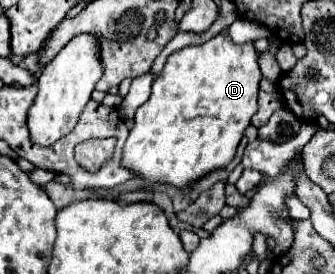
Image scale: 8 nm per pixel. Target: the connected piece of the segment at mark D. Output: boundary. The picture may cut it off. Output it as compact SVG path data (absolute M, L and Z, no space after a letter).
M227 32L217 34L205 44L187 46L171 54L163 72L153 80L151 98L135 112L135 126L129 130L123 146L121 166L147 182L169 184L183 192L189 192L195 180L227 166L235 156L245 128L251 124L251 116L257 112L257 92L261 80L257 56L259 54L251 42L239 46L231 42Z

